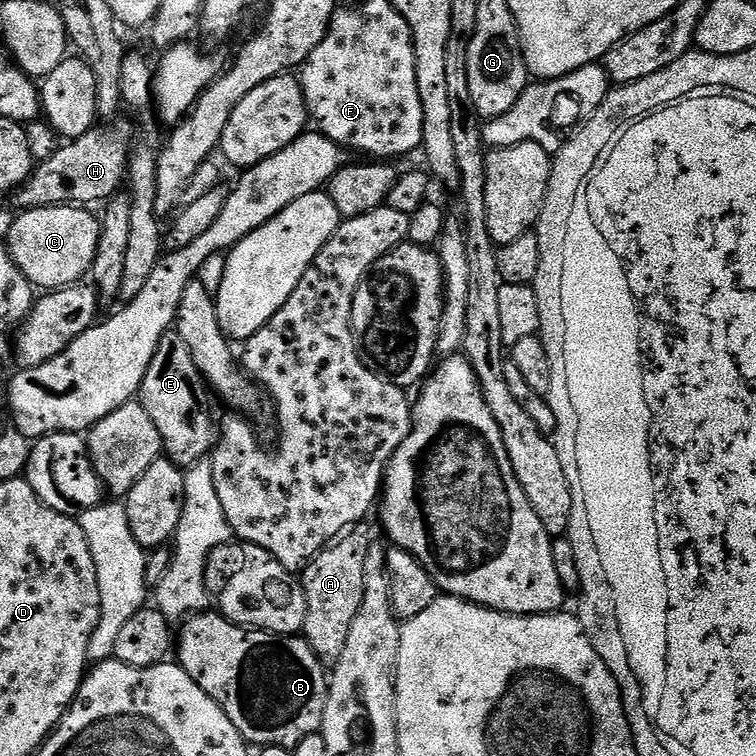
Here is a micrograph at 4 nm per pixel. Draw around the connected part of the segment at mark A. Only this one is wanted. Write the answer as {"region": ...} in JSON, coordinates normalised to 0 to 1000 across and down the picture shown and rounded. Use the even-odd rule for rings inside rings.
{"region":[[[472,696],[455,705],[401,753],[399,771],[405,786],[405,823],[401,845],[415,860],[415,865],[430,880],[443,880],[458,854],[463,839],[463,823],[479,802],[481,766],[484,765],[484,733],[493,716],[481,696]]]}

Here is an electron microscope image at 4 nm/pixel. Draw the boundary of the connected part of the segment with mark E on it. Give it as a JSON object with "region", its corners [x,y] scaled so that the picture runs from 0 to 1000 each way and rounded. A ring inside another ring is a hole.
{"region":[[[221,439],[214,452],[209,452],[209,463],[204,463],[204,479],[198,479],[193,500],[188,500],[183,532],[198,548],[204,563],[209,563],[209,574],[214,574],[216,602],[237,619],[253,619],[286,590],[288,561],[280,557],[275,524],[276,515],[257,479],[257,468],[251,468],[251,458],[246,458],[241,442]]]}

